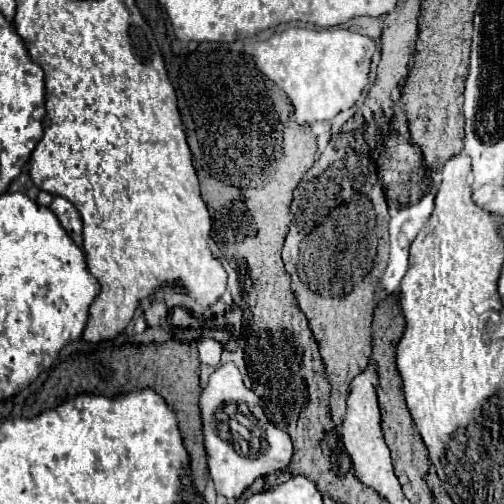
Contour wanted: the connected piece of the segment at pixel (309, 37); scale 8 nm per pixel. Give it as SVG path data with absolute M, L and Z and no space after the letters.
M290 27L282 33L274 33L266 41L252 41L244 45L244 51L252 55L256 67L286 91L300 125L314 121L326 121L340 111L350 109L362 89L368 85L368 73L372 55L378 51L378 43L362 33L330 27L330 29L306 29Z

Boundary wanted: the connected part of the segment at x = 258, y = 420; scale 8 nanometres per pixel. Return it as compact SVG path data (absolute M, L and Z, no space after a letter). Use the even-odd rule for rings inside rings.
M234 363L220 365L210 375L208 385L200 393L200 415L208 471L218 495L238 499L258 477L288 467L294 451L290 435L266 419L260 397L244 387Z

